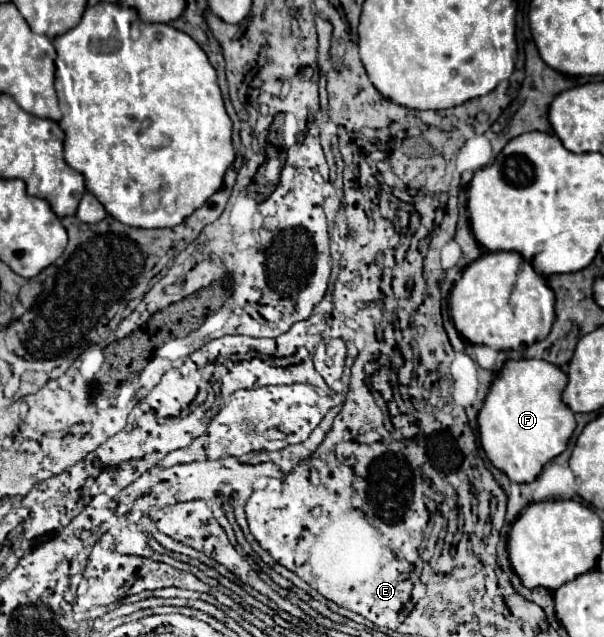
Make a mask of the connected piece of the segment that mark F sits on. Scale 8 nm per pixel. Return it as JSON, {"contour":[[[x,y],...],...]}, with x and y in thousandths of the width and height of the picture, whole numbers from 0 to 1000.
{"contour":[[[841,565],[825,584],[791,650],[795,697],[808,722],[854,760],[881,757],[897,732],[930,713],[954,672],[950,647],[930,631],[940,590],[904,565]]]}

